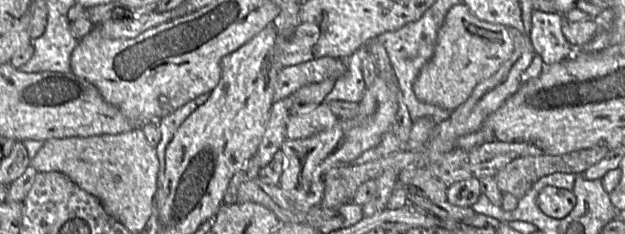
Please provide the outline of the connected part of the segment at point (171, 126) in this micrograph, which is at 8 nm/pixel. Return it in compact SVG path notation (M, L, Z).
M204 93L189 101L185 105L176 109L170 115L162 118L158 123L158 128L161 133L161 139L155 146L157 157L159 160L159 172L158 172L158 187L162 185L164 168L165 168L165 150L175 132L184 120L199 106L204 104L210 96L210 93Z

